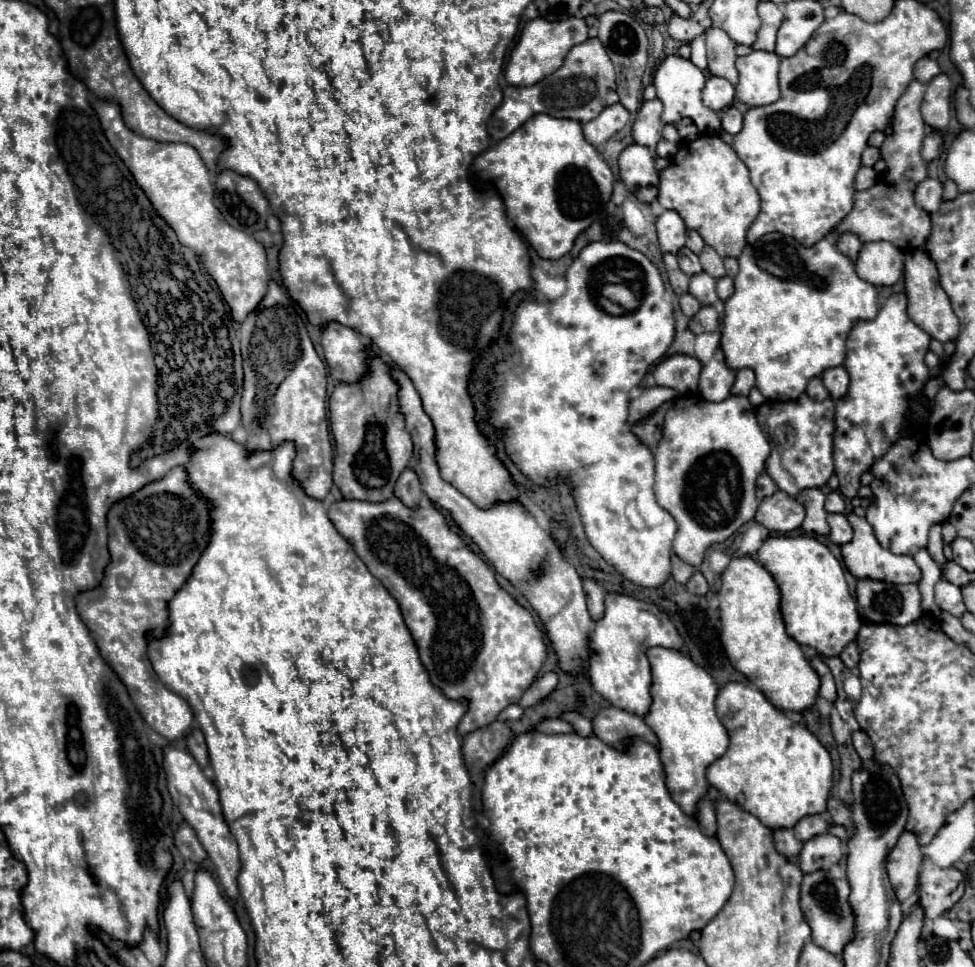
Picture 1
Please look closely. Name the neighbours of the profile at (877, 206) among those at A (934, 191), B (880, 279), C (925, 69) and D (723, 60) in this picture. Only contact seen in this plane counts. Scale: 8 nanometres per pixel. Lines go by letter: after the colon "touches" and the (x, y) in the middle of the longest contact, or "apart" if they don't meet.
A: touches (914, 199)
B: touches (887, 241)
C: touches (919, 81)
D: apart

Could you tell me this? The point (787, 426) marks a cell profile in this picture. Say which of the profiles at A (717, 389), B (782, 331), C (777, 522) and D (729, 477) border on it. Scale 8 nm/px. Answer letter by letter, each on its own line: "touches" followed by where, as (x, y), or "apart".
A: apart
B: touches (784, 400)
C: touches (786, 493)
D: touches (765, 437)

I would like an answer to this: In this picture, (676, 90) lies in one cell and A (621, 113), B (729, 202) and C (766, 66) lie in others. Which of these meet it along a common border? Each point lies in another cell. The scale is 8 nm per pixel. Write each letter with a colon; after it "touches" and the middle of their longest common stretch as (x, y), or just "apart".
A: apart
B: touches (709, 133)
C: apart

